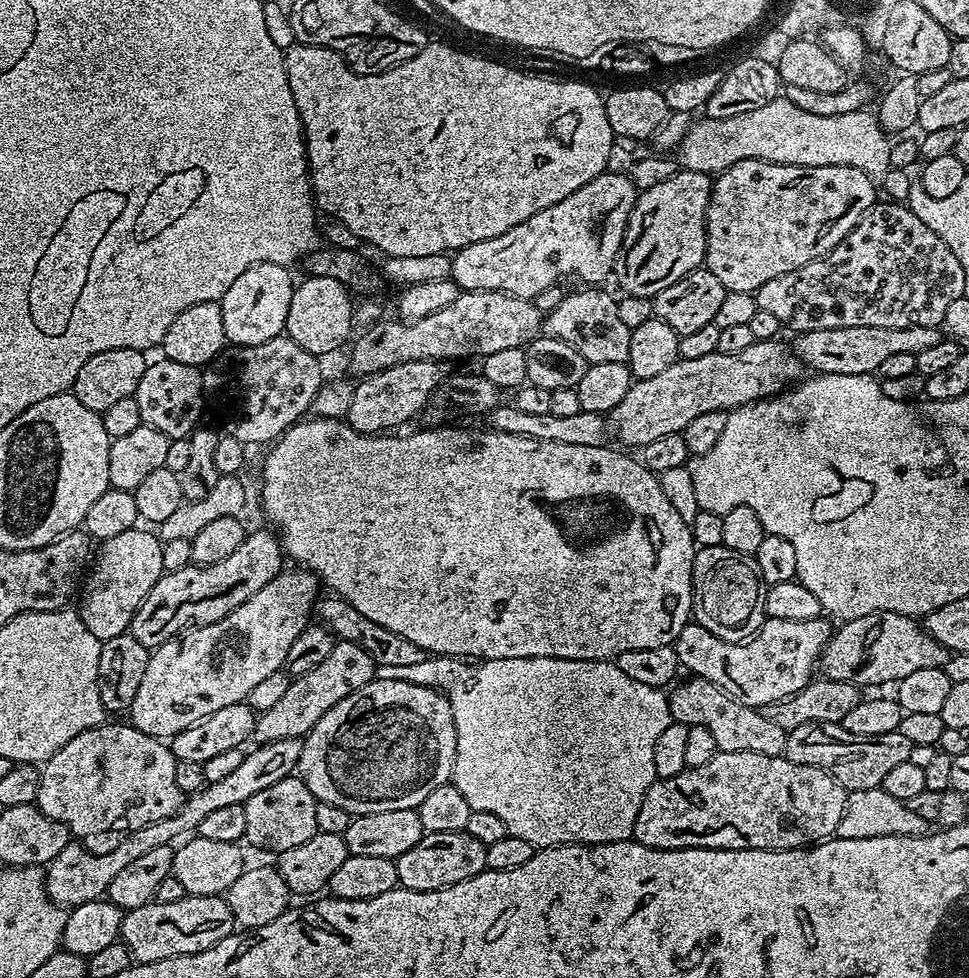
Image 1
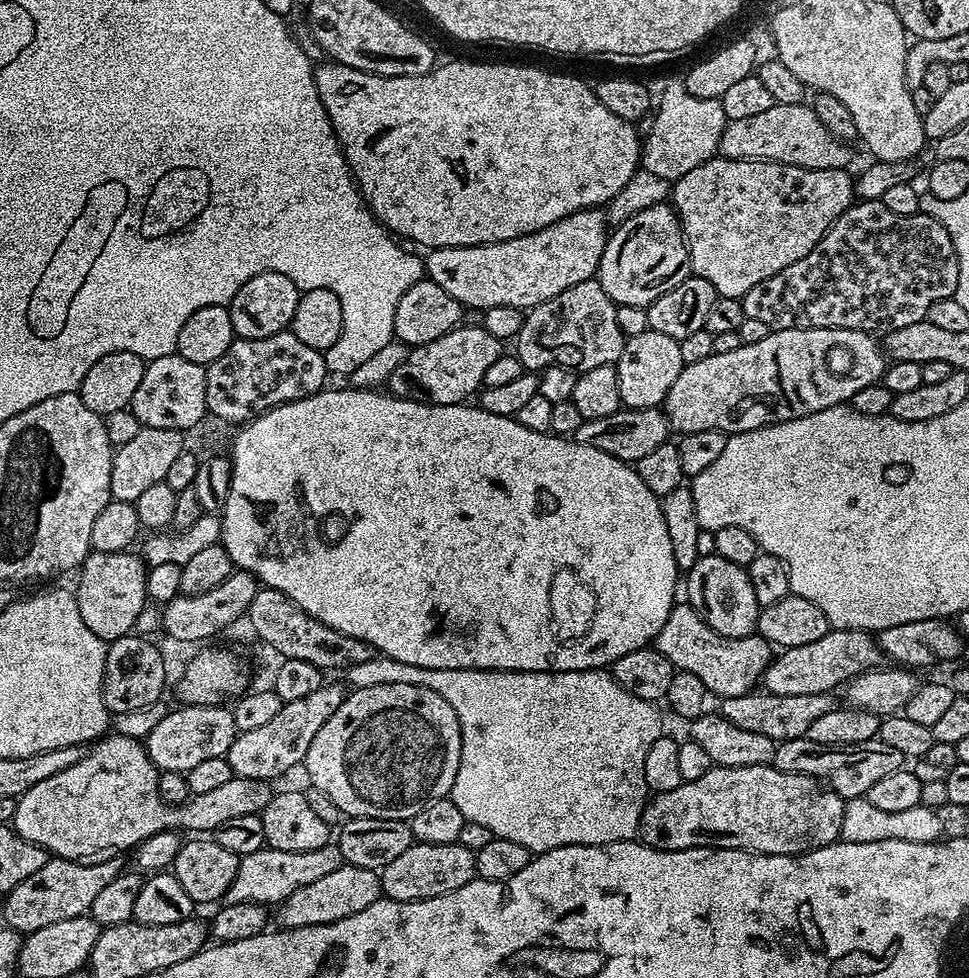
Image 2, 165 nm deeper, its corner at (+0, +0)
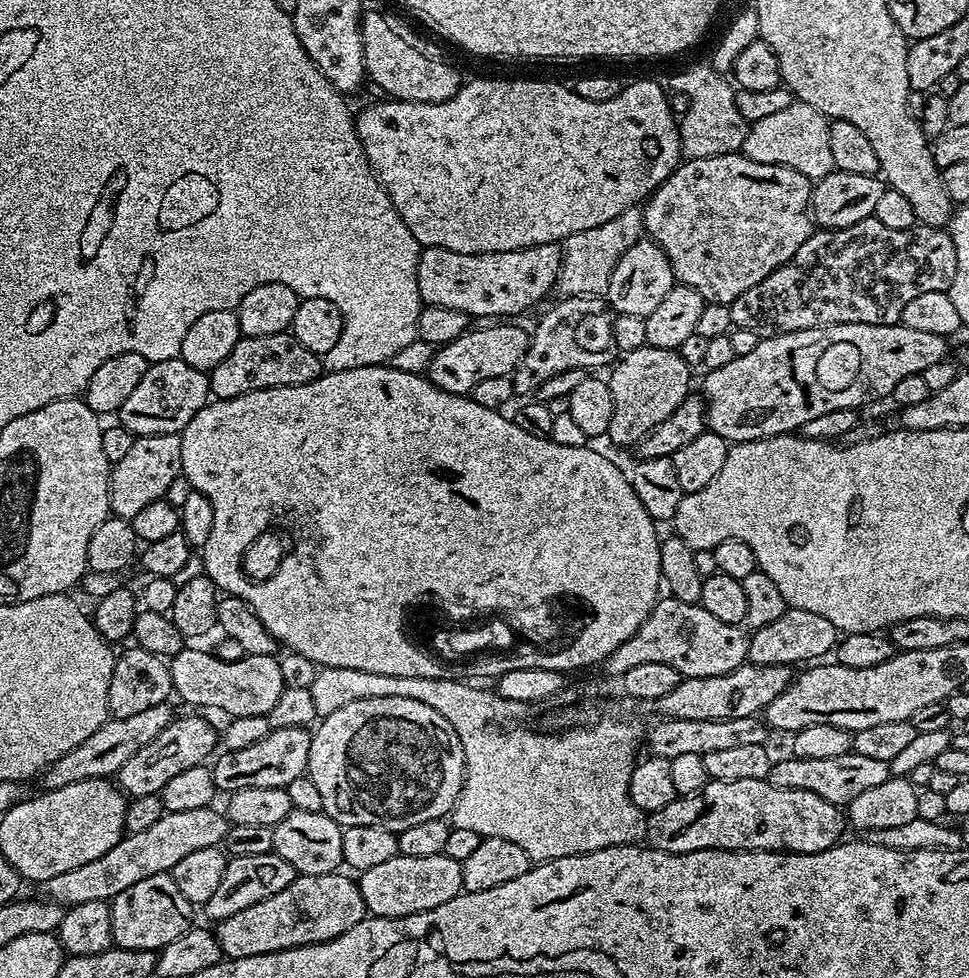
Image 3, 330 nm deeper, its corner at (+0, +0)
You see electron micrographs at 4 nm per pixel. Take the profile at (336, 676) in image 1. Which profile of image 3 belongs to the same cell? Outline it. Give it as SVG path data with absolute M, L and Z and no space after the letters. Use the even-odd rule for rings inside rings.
M273 728L266 734L266 738L262 738L262 742L254 742L254 746L233 752L221 751L215 757L216 764L211 765L217 793L231 794L246 790L246 786L287 788L290 782L294 782L294 778L307 773L311 741L312 732L308 728Z

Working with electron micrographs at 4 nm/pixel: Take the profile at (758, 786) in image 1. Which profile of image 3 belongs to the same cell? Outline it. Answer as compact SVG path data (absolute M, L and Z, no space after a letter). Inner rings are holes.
M742 778L738 782L709 780L707 786L693 796L681 796L670 806L651 813L644 826L647 843L660 852L697 852L707 848L755 850L757 852L821 852L841 843L846 829L846 816L837 805L810 794L810 790L786 790L770 781Z

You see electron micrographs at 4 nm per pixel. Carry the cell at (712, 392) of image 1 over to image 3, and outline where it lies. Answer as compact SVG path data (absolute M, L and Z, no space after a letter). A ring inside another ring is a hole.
M828 324L824 328L807 328L797 332L778 332L774 336L765 336L750 350L750 354L735 356L726 366L709 368L703 374L704 407L706 409L706 424L711 431L717 432L723 440L732 444L741 444L751 440L765 440L771 436L783 436L801 430L806 422L813 421L814 418L821 417L832 410L842 410L843 408L863 409L863 404L868 404L871 400L880 400L891 397L894 386L898 386L901 378L910 378L911 375L924 373L926 366L934 366L934 362L945 359L949 355L949 341L938 334L926 334L922 330L910 330L905 324Z

